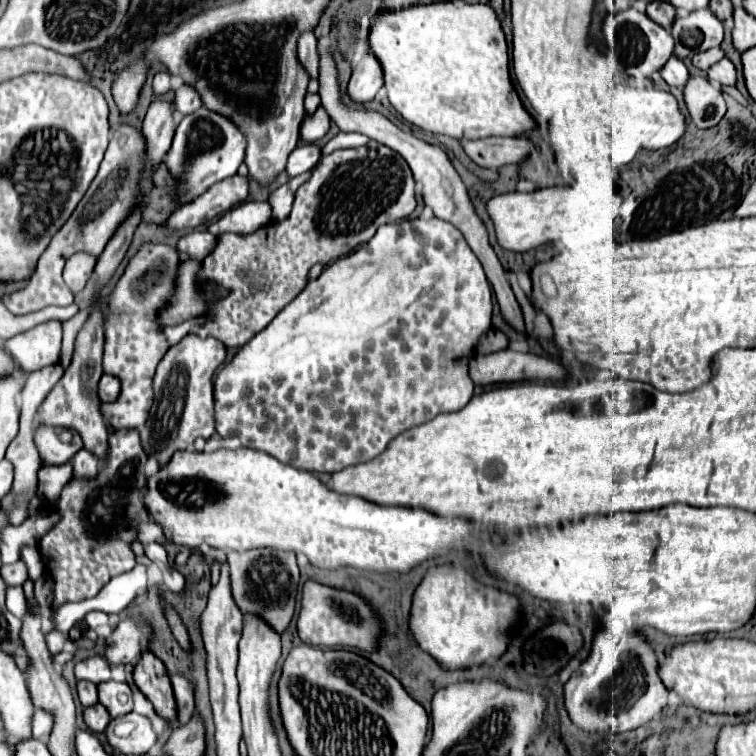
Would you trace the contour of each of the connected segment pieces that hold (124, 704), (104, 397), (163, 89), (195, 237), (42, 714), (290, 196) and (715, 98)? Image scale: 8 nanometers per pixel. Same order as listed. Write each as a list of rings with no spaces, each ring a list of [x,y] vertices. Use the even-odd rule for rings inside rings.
[[[108,680],[108,682],[98,684],[98,698],[100,698],[100,704],[106,706],[106,710],[110,712],[112,718],[124,716],[124,714],[132,712],[132,708],[134,708],[132,690],[126,682]]]
[[[104,374],[104,376],[100,378],[100,386],[98,386],[98,388],[100,388],[98,394],[100,394],[100,400],[102,400],[102,402],[114,402],[114,400],[118,398],[120,390],[122,390],[120,380],[114,378],[112,374]]]
[[[158,72],[158,74],[154,76],[152,90],[154,90],[154,96],[156,96],[156,98],[164,98],[164,96],[166,96],[166,94],[172,90],[170,74],[166,74],[166,72]]]
[[[190,232],[178,240],[178,250],[188,254],[188,258],[202,262],[216,246],[216,240],[208,232]]]
[[[34,710],[34,720],[32,720],[34,738],[48,742],[50,730],[52,730],[52,716],[46,714],[46,710]]]
[[[308,172],[308,174],[302,174],[302,176],[298,176],[298,178],[292,178],[292,180],[286,182],[284,186],[276,188],[274,192],[270,192],[268,204],[272,206],[272,218],[274,218],[274,220],[282,220],[282,218],[288,216],[290,206],[292,206],[292,200],[294,200],[294,192],[296,192],[296,188],[298,188],[302,182],[306,182],[308,176],[310,176],[310,172]]]
[[[700,76],[688,80],[684,88],[684,102],[696,128],[716,126],[726,112],[720,88],[712,86],[706,78]]]

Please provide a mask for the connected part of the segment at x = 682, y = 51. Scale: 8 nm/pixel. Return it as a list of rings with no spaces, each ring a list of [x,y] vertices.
[[[710,8],[696,10],[690,14],[678,14],[672,26],[672,36],[676,42],[676,56],[690,58],[696,52],[704,52],[720,46],[724,38],[722,22],[712,14]]]

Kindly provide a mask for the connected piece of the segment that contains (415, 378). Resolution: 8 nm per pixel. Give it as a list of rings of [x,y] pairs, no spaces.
[[[416,218],[416,220],[402,220],[402,222],[380,226],[376,236],[370,242],[362,244],[356,252],[328,264],[324,272],[316,280],[308,282],[306,288],[292,302],[288,302],[262,332],[258,332],[250,342],[246,342],[236,352],[232,362],[222,366],[222,370],[214,378],[216,432],[222,438],[232,436],[234,432],[234,436],[240,438],[242,446],[262,450],[282,460],[284,464],[290,464],[294,468],[308,470],[308,472],[334,474],[348,466],[368,462],[370,458],[376,458],[378,454],[382,454],[390,444],[390,440],[394,440],[404,430],[426,424],[438,414],[462,410],[470,402],[474,394],[474,382],[470,378],[468,364],[470,364],[470,358],[476,354],[480,338],[490,330],[490,316],[492,316],[490,284],[486,280],[480,260],[470,250],[470,246],[466,244],[458,228],[454,228],[450,222],[444,222],[440,218],[430,218],[430,220]]]

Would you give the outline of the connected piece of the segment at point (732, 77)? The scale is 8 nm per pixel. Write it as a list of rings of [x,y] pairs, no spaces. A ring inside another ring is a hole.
[[[722,58],[720,62],[716,62],[714,66],[710,66],[710,70],[706,72],[708,80],[712,84],[724,84],[724,86],[734,86],[736,82],[736,70],[734,64],[728,58]]]

